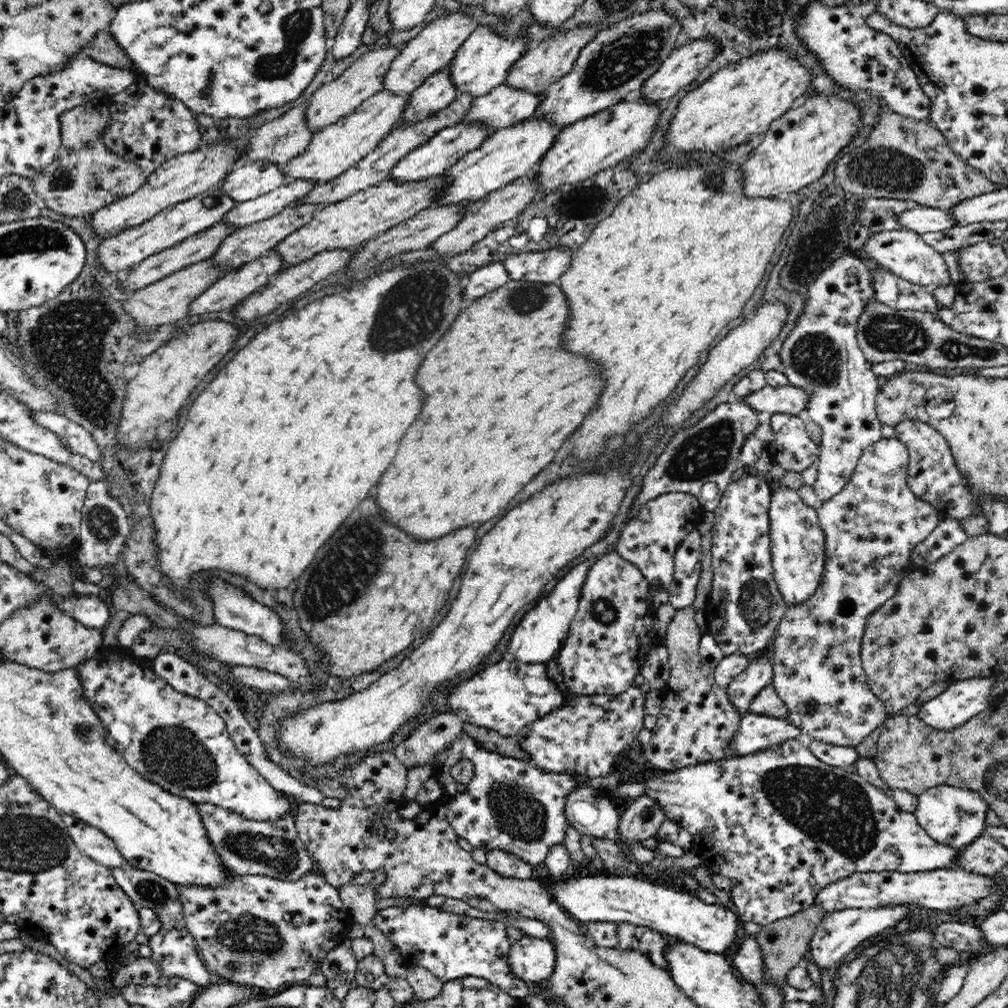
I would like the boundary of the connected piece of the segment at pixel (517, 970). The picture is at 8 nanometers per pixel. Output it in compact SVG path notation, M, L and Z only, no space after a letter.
M525 935L514 941L507 951L507 966L524 982L540 982L550 978L556 966L556 951L550 939Z

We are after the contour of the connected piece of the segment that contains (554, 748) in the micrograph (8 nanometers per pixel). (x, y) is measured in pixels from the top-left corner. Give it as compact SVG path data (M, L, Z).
M636 686L617 695L578 696L530 722L515 735L522 750L528 753L527 760L540 770L606 777L614 758L630 747L644 729L644 700L645 693Z

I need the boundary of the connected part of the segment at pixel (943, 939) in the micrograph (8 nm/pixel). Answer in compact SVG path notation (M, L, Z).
M943 922L933 930L933 936L940 946L954 948L957 952L984 954L990 950L981 950L980 938L982 933L978 932L975 922Z

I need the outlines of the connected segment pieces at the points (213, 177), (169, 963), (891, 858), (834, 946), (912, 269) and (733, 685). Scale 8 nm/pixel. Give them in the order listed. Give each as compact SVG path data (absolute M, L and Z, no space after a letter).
M216 144L208 146L206 150L194 150L186 154L179 154L167 160L152 175L147 177L147 182L141 189L136 190L128 197L114 201L106 208L98 209L96 213L91 213L90 218L94 222L94 227L98 233L104 235L104 240L114 233L110 230L124 232L139 223L146 222L152 215L170 206L172 203L182 202L191 196L200 194L202 191L221 186L228 176L228 170L232 164L238 160L240 148L232 148L230 144Z
M160 929L149 937L151 948L150 960L167 976L172 983L186 979L194 984L207 985L210 982L210 971L198 956L194 937L188 929Z
M797 740L786 741L778 748L765 750L765 752L752 753L746 756L734 756L729 760L698 763L696 766L687 766L681 769L667 772L666 776L656 776L644 784L620 784L616 794L620 798L648 797L661 808L665 820L677 822L686 829L698 842L696 854L699 854L708 864L708 870L714 877L726 877L730 881L728 894L731 895L731 907L738 915L740 921L759 924L761 927L770 925L774 921L780 921L786 917L792 917L808 908L814 903L816 892L820 892L824 886L836 880L849 877L854 873L924 873L938 869L954 869L960 864L960 856L964 847L950 846L948 843L938 842L924 830L917 821L914 813L902 811L889 793L879 790L878 787L864 780L853 769L838 766L828 766L818 760Z
M882 906L874 909L852 908L827 913L824 918L819 920L818 926L814 930L814 936L810 939L810 956L819 969L826 968L833 971L858 944L882 934L886 928L896 926L898 920L902 922L908 914L910 914L910 906Z
M906 229L872 233L863 244L863 258L871 264L890 269L896 276L920 284L932 293L937 286L950 283L948 265L937 250L924 242L921 235Z
M758 658L751 662L740 674L737 674L728 685L726 692L729 694L734 706L740 711L742 718L748 713L748 706L754 696L773 682L772 664L768 658Z

